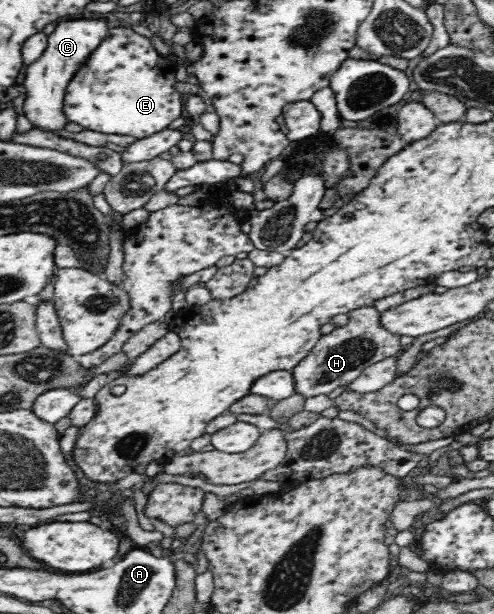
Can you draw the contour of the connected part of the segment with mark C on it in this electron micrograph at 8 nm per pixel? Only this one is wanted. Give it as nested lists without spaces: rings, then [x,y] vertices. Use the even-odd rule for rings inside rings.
[[[71,17],[58,21],[53,32],[47,35],[47,46],[42,55],[31,64],[27,64],[26,78],[23,86],[26,88],[24,115],[34,127],[56,131],[62,130],[64,117],[62,109],[68,82],[83,65],[88,56],[106,39],[110,25],[101,18]]]

